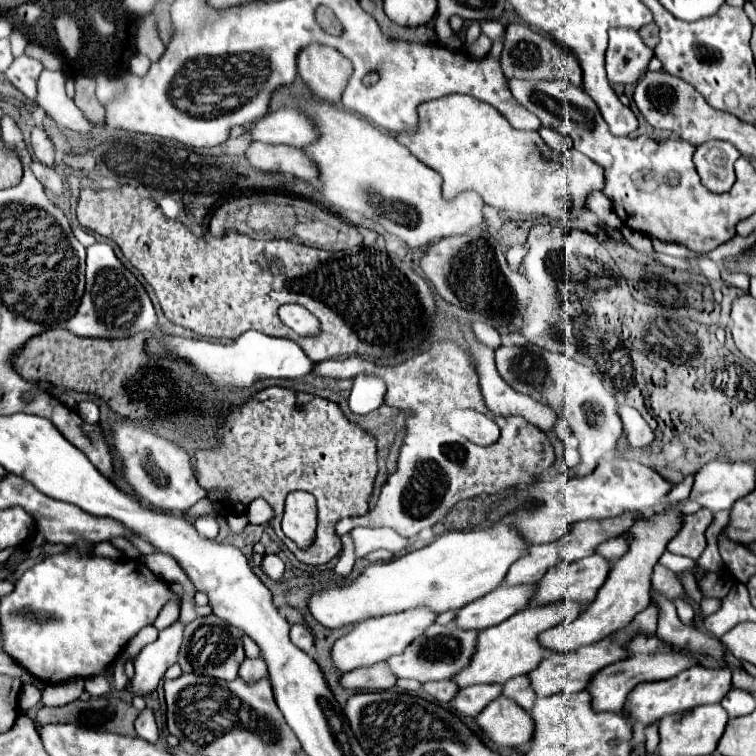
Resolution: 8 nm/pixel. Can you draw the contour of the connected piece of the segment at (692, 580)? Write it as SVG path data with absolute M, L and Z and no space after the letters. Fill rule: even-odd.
M682 571L682 573L676 573L676 577L678 577L678 581L682 583L682 587L684 587L684 591L694 599L694 601L698 601L700 603L702 601L703 595L698 591L698 585L696 585L696 575L694 575L694 571Z

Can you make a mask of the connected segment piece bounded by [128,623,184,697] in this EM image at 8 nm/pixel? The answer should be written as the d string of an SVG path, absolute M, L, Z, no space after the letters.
M174 623L160 631L158 639L146 645L134 659L134 677L128 681L132 697L150 695L158 681L164 677L166 669L176 663L178 649L182 643L182 623Z

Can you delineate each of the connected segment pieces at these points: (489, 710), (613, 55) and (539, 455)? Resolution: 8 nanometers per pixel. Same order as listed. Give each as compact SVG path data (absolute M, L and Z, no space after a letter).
M498 697L476 717L478 727L498 747L520 747L532 737L532 719L506 697Z
M616 27L608 31L610 43L606 51L606 73L614 85L636 83L652 59L652 49L644 45L636 29Z
M450 341L436 343L426 353L420 353L394 367L378 367L372 361L366 361L362 357L350 357L344 361L322 361L322 363L316 363L312 369L314 377L334 377L334 379L354 379L356 375L362 375L362 373L380 377L386 383L384 403L408 413L406 435L398 453L396 471L388 475L386 483L382 485L376 505L362 517L340 519L336 523L338 535L350 533L354 527L392 527L402 537L414 537L422 529L432 527L436 521L440 521L460 499L468 499L480 493L494 495L502 489L524 485L532 481L532 475L540 475L554 463L554 447L542 429L528 423L520 415L498 417L486 409L480 393L480 385L478 385L478 375L474 371L472 361L468 359L468 353Z

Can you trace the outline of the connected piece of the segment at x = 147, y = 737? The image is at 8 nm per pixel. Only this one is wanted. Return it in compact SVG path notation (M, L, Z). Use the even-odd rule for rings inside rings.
M150 707L140 711L140 715L136 719L136 733L144 741L158 743L158 729L156 729L156 721L154 721L154 711Z

